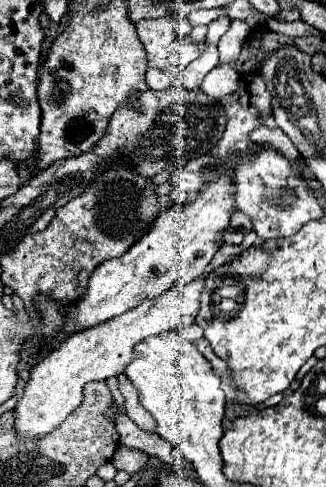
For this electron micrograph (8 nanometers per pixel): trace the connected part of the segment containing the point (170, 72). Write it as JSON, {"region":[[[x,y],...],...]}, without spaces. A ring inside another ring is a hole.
{"region":[[[163,16],[163,18],[153,18],[153,20],[143,20],[137,24],[137,34],[143,42],[143,48],[147,52],[147,86],[155,88],[155,90],[163,90],[169,88],[173,78],[179,76],[179,72],[193,62],[195,58],[199,58],[205,50],[205,46],[195,46],[193,40],[189,36],[179,36],[175,34],[173,28],[173,20],[171,16]]]}

